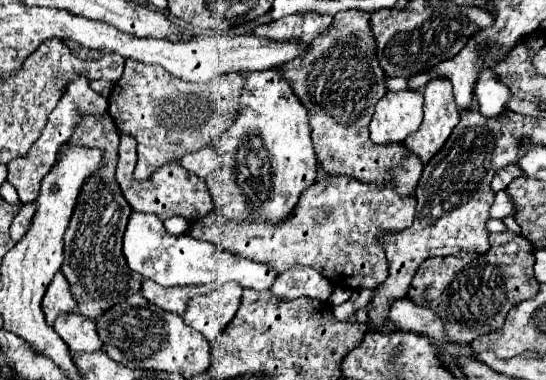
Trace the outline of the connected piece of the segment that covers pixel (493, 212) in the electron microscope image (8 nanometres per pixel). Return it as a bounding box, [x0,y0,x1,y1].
[490,190,516,218]

